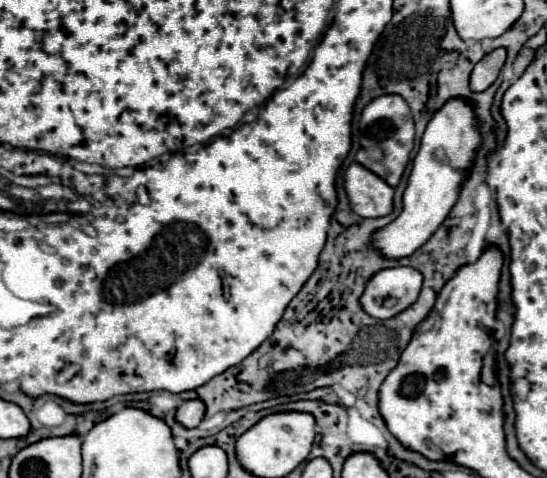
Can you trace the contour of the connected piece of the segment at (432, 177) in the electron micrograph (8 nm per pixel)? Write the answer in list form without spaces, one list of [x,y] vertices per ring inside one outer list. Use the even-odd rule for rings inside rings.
[[[466,99],[448,101],[428,123],[420,149],[412,161],[412,171],[408,177],[408,185],[402,195],[402,211],[400,215],[378,229],[372,235],[372,247],[388,259],[402,259],[412,255],[418,247],[422,247],[430,235],[442,225],[448,217],[452,205],[458,199],[460,187],[470,173],[474,151],[480,145],[480,133],[476,127],[476,115],[472,105]]]

